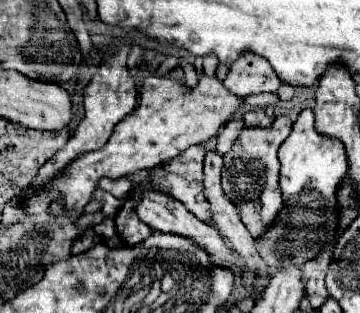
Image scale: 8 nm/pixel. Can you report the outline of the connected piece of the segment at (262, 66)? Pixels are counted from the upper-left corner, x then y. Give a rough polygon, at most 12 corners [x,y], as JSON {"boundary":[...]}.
{"boundary":[[247,50],[223,84],[245,98],[277,92],[281,80],[263,56]]}

